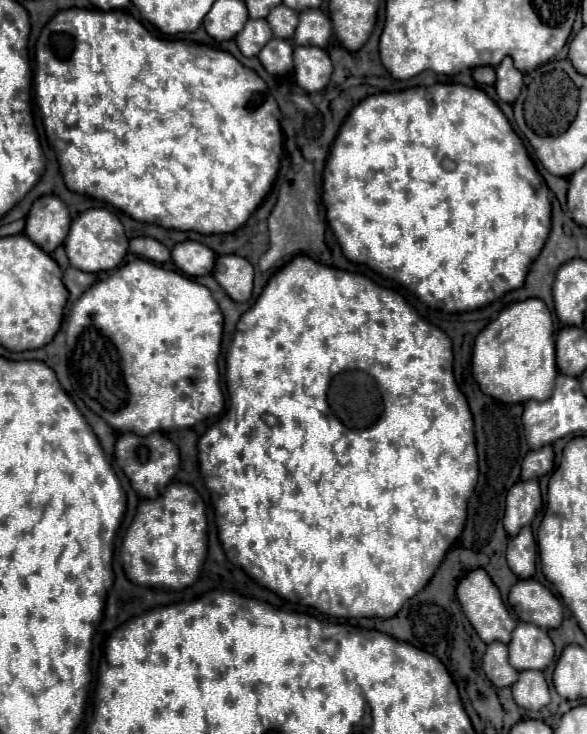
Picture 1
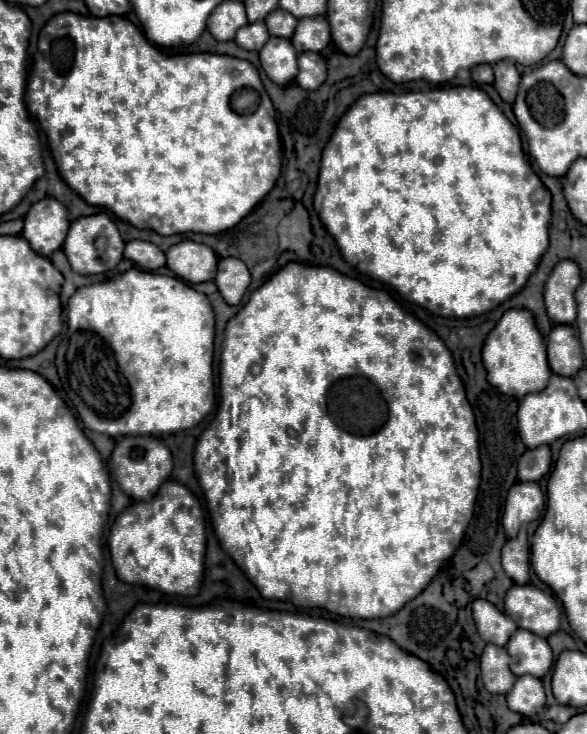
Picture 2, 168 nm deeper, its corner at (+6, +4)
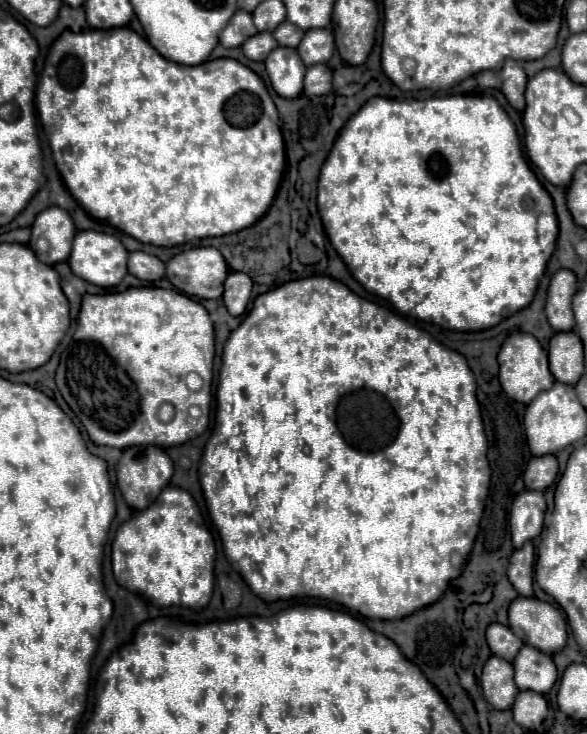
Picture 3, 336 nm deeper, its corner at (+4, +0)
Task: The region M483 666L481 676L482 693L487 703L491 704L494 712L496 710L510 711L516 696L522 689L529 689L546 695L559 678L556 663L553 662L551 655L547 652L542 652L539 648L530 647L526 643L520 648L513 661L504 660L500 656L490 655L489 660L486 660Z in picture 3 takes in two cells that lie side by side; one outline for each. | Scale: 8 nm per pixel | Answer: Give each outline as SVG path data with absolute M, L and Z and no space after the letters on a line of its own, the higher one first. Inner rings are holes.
M526 643L511 664L515 671L514 683L519 691L529 689L546 695L559 678L556 663L551 655Z
M490 655L483 664L481 676L482 693L492 710L510 711L519 689L514 683L514 668L511 661L496 655Z

